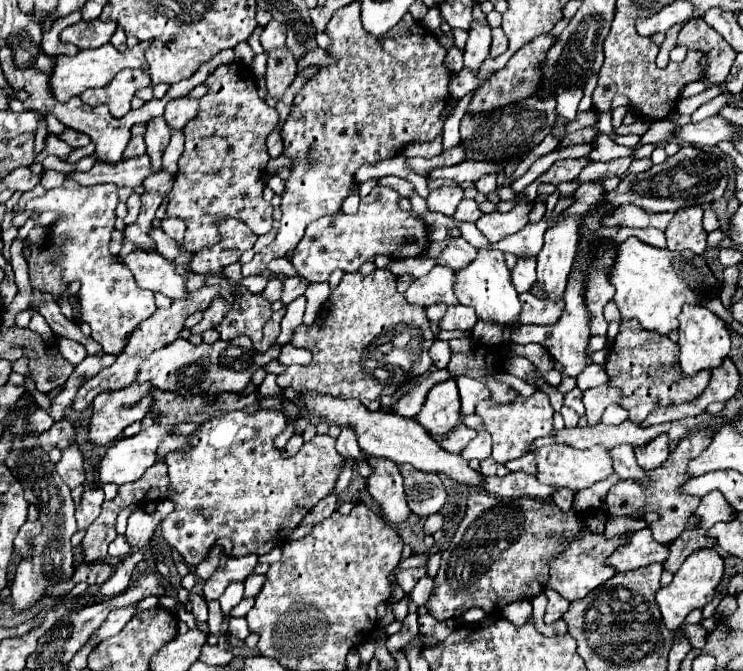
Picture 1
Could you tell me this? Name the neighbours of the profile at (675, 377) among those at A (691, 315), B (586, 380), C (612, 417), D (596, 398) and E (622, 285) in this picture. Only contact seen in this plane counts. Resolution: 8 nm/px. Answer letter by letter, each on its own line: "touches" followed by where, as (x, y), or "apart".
A: touches (684, 373)
B: touches (606, 374)
C: touches (625, 409)
D: touches (617, 389)
E: touches (644, 327)

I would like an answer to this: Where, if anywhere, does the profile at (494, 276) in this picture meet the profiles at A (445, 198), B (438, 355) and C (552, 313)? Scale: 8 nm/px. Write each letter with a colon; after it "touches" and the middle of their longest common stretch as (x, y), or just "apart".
A: apart
B: apart
C: touches (520, 309)

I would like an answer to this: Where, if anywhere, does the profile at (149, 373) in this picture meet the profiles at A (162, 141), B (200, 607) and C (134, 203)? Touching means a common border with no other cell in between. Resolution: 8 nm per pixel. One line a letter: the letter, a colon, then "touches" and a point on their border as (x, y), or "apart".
A: apart
B: apart
C: apart

